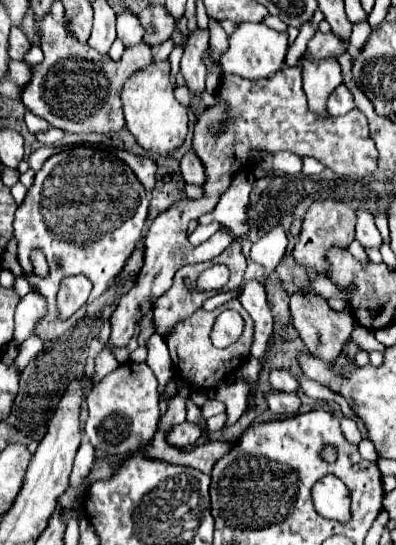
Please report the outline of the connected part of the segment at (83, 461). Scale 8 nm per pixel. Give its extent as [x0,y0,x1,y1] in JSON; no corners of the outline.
[69,440,95,486]

